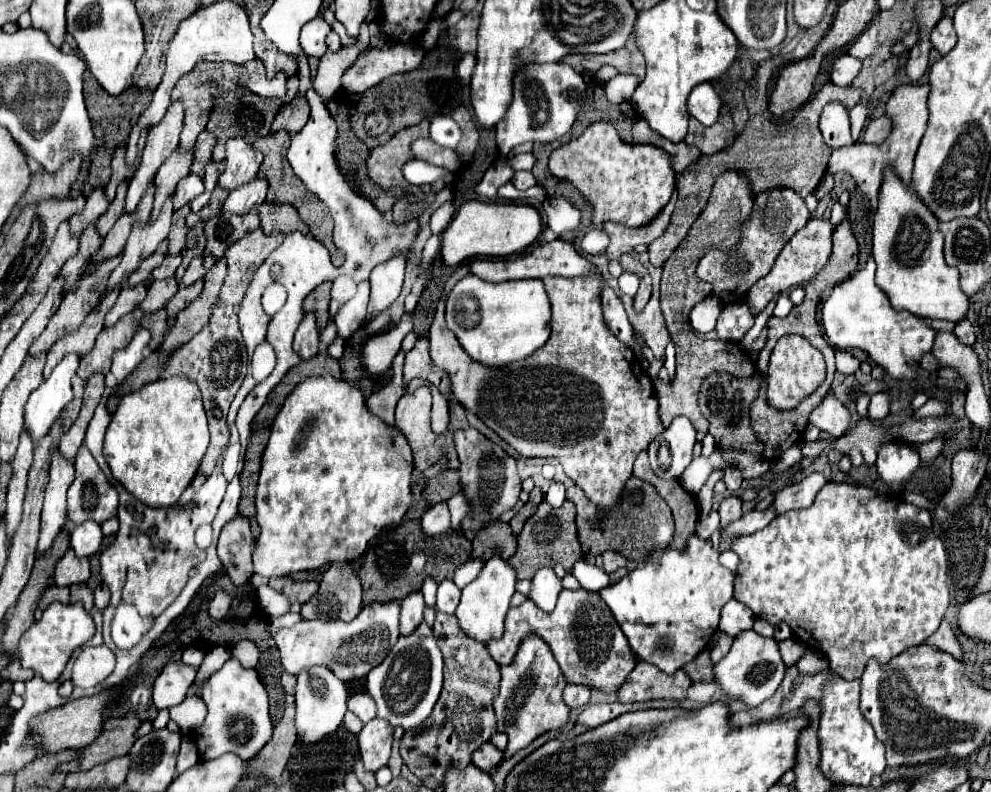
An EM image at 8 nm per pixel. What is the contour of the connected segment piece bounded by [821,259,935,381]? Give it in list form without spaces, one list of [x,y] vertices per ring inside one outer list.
[[[869,259],[867,265],[857,271],[851,279],[835,285],[821,309],[823,329],[829,345],[849,351],[861,349],[869,355],[871,363],[883,367],[897,381],[917,379],[917,367],[925,353],[931,351],[935,341],[935,331],[919,321],[909,317],[905,311],[895,311],[889,305],[885,293],[875,285],[875,261]]]

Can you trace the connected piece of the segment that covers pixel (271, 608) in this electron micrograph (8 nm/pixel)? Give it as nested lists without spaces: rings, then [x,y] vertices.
[[[261,585],[257,587],[257,597],[259,597],[259,605],[265,611],[265,615],[271,617],[281,617],[289,611],[289,601],[285,595],[273,591],[269,585]]]

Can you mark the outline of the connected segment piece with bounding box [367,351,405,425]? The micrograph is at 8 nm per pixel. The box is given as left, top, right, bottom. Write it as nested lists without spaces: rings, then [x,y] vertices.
[[[399,351],[397,357],[393,359],[393,377],[391,377],[391,381],[383,387],[383,391],[375,391],[367,399],[369,413],[381,417],[381,421],[385,425],[393,425],[395,405],[403,397],[403,385],[401,385],[401,377],[403,377],[403,373],[401,373],[403,371],[403,357],[405,357],[405,353]]]

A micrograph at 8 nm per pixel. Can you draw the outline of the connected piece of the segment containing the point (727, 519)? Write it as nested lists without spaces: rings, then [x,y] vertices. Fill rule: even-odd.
[[[729,497],[723,499],[721,507],[719,507],[719,517],[721,517],[721,529],[725,525],[729,525],[731,521],[737,521],[741,517],[741,499],[739,497]]]

